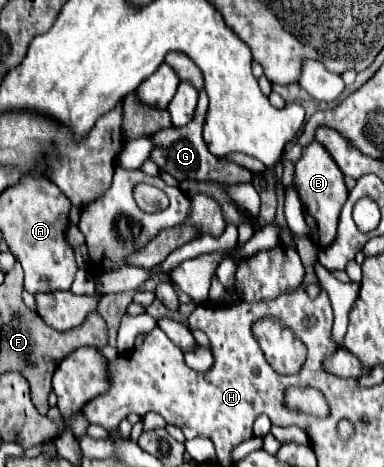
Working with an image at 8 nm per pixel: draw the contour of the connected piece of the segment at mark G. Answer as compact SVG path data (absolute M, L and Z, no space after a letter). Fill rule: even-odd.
M200 91L198 97L198 107L196 107L196 115L194 119L186 125L186 127L168 127L168 129L160 129L158 133L154 133L154 145L160 151L152 151L152 161L160 165L162 171L168 171L170 175L174 175L176 179L184 181L184 179L192 179L192 181L214 181L214 183L252 183L252 173L232 161L220 159L216 155L212 155L208 151L208 147L204 145L202 139L202 125L204 125L204 113L208 107L208 97L204 91Z

